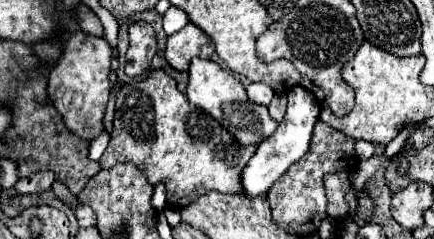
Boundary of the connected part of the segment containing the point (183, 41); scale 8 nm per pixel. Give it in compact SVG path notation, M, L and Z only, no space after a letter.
M193 23L173 33L167 39L167 49L165 49L169 65L177 71L187 71L193 57L211 57L213 53L215 53L213 41Z

